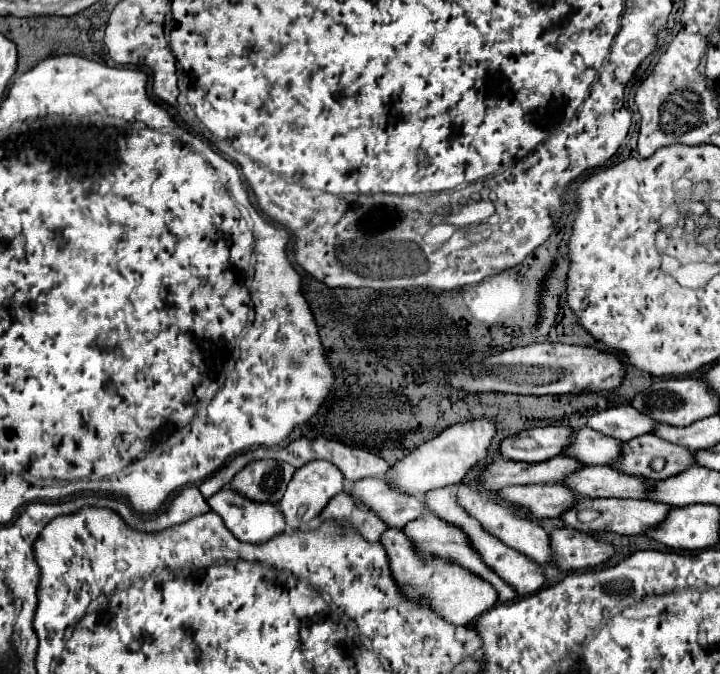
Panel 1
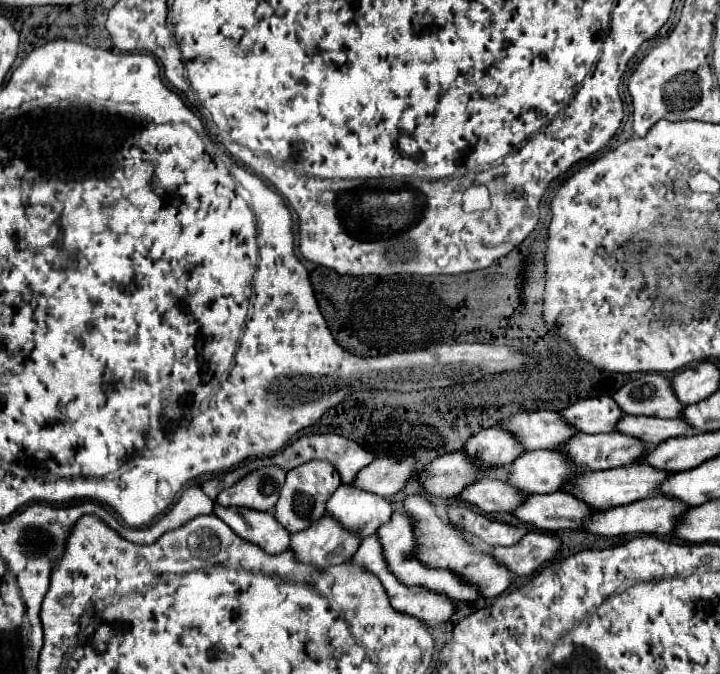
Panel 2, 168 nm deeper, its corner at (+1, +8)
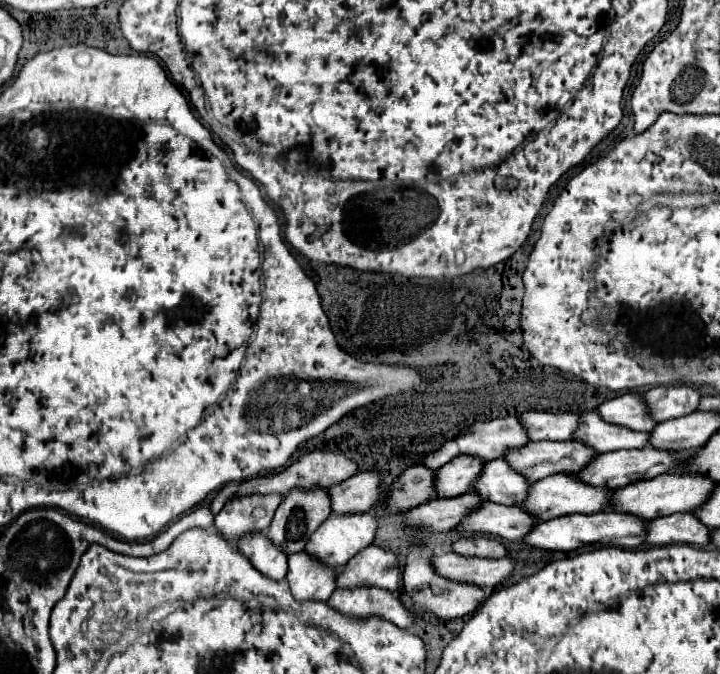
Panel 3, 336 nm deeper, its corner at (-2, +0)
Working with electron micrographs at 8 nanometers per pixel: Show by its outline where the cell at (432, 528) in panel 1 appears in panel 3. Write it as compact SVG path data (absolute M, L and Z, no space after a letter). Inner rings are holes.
M374 543L364 547L358 555L354 555L338 575L338 587L368 583L390 589L402 599L408 599L402 587L402 569L398 563L398 555Z

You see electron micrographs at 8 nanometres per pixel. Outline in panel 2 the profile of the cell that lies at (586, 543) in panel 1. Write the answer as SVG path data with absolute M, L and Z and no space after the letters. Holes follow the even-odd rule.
M529 531L519 543L511 547L493 547L489 553L513 575L521 577L535 573L535 569L539 569L541 563L553 559L559 547L561 541L557 537L543 535L539 531Z

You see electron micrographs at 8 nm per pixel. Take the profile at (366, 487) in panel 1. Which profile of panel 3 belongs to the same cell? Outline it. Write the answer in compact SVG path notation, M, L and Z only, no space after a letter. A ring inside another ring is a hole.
M332 513L318 527L314 537L310 537L310 545L306 545L306 551L324 563L330 563L330 567L344 567L350 557L354 557L360 549L374 541L376 529L378 521L372 513Z

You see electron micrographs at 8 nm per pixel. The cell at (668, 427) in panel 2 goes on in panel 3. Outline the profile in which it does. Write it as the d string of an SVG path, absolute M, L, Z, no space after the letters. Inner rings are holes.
M596 411L582 415L582 425L578 429L576 441L584 441L598 453L618 451L618 449L644 449L650 443L650 433L638 433L620 425L606 423Z

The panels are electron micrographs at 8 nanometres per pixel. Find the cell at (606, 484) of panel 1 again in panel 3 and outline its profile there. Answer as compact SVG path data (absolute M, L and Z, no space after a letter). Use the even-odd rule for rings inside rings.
M506 459L488 461L482 477L474 483L474 491L484 501L502 505L522 505L522 501L528 497L528 489L528 479L514 471Z

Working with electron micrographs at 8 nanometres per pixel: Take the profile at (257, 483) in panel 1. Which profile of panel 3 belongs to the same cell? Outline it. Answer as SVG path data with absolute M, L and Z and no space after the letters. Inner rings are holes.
M280 493L234 497L214 517L214 525L228 541L236 541L238 537L254 531L264 533L282 499L284 497Z

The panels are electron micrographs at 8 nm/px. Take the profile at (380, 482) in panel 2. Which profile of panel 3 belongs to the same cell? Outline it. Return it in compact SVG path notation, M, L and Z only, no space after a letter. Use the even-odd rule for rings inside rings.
M360 471L354 477L334 485L328 493L334 513L362 513L370 511L382 497L382 477L376 471Z

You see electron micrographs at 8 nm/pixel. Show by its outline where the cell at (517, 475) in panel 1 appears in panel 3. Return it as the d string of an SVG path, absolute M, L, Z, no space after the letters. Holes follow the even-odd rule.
M424 465L408 467L390 489L388 507L392 513L410 511L436 497L436 471Z

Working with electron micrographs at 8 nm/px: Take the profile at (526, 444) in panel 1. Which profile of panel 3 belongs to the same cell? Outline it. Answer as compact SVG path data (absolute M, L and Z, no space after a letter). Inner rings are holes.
M460 455L436 471L436 493L438 497L454 497L470 493L476 479L484 469L484 459Z

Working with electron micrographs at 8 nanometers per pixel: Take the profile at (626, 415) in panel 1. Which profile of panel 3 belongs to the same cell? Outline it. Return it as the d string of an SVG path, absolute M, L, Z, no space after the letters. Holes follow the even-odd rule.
M528 411L520 415L530 429L530 441L572 441L580 425L580 415L576 413L546 413Z

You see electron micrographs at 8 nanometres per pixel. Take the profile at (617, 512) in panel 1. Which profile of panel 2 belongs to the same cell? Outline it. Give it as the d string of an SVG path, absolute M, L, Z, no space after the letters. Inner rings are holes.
M547 493L547 495L531 495L513 511L513 517L523 525L531 525L543 531L561 531L561 529L579 529L583 519L593 513L577 497L569 493Z

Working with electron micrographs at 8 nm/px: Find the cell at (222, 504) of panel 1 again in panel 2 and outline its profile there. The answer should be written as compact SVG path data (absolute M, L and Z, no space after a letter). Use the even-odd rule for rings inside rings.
M215 507L215 513L245 541L251 541L259 545L269 555L279 555L289 549L289 533L275 521L273 513L259 513L255 509L227 509L227 507Z

